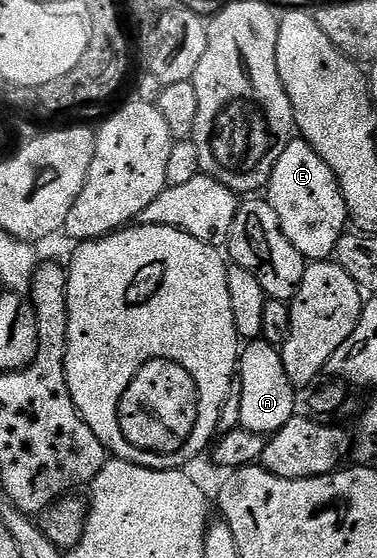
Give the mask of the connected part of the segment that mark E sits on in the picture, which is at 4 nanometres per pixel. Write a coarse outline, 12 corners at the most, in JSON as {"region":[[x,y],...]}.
{"region":[[306,141],[283,147],[267,200],[306,262],[328,261],[349,212]]}

